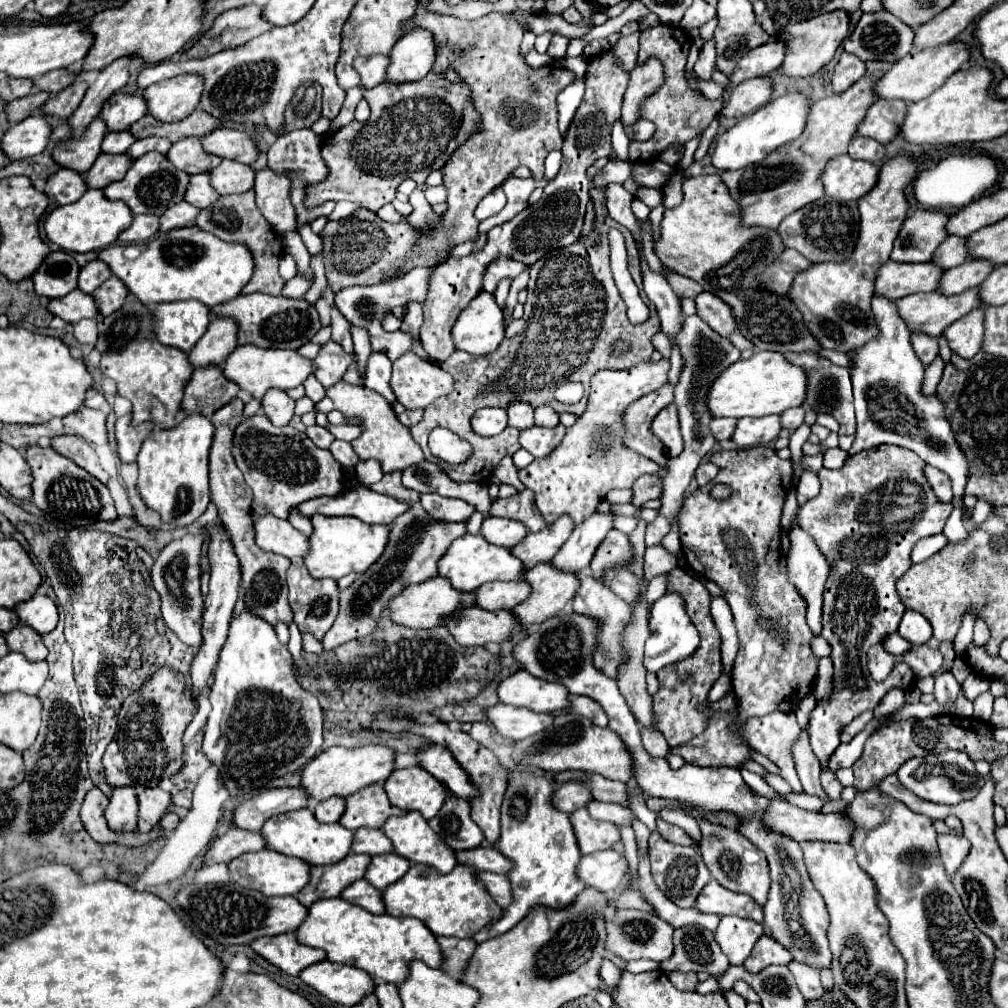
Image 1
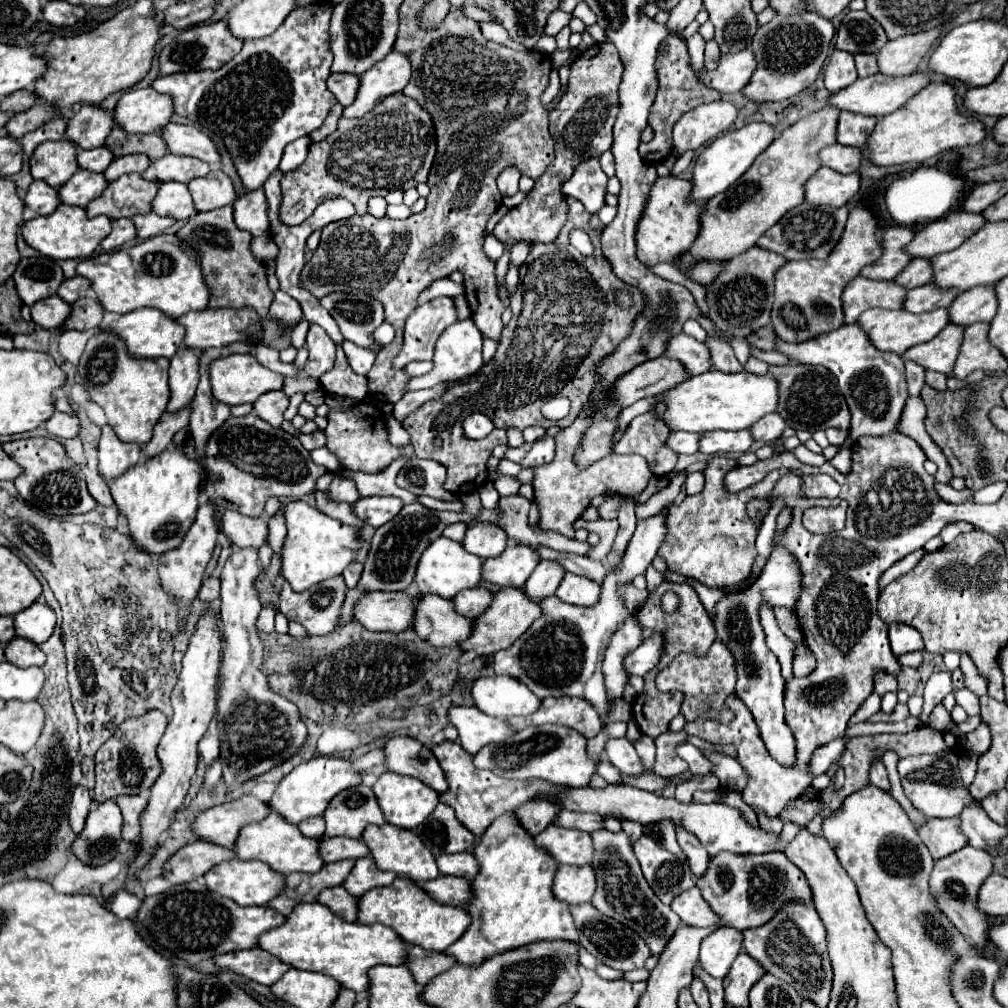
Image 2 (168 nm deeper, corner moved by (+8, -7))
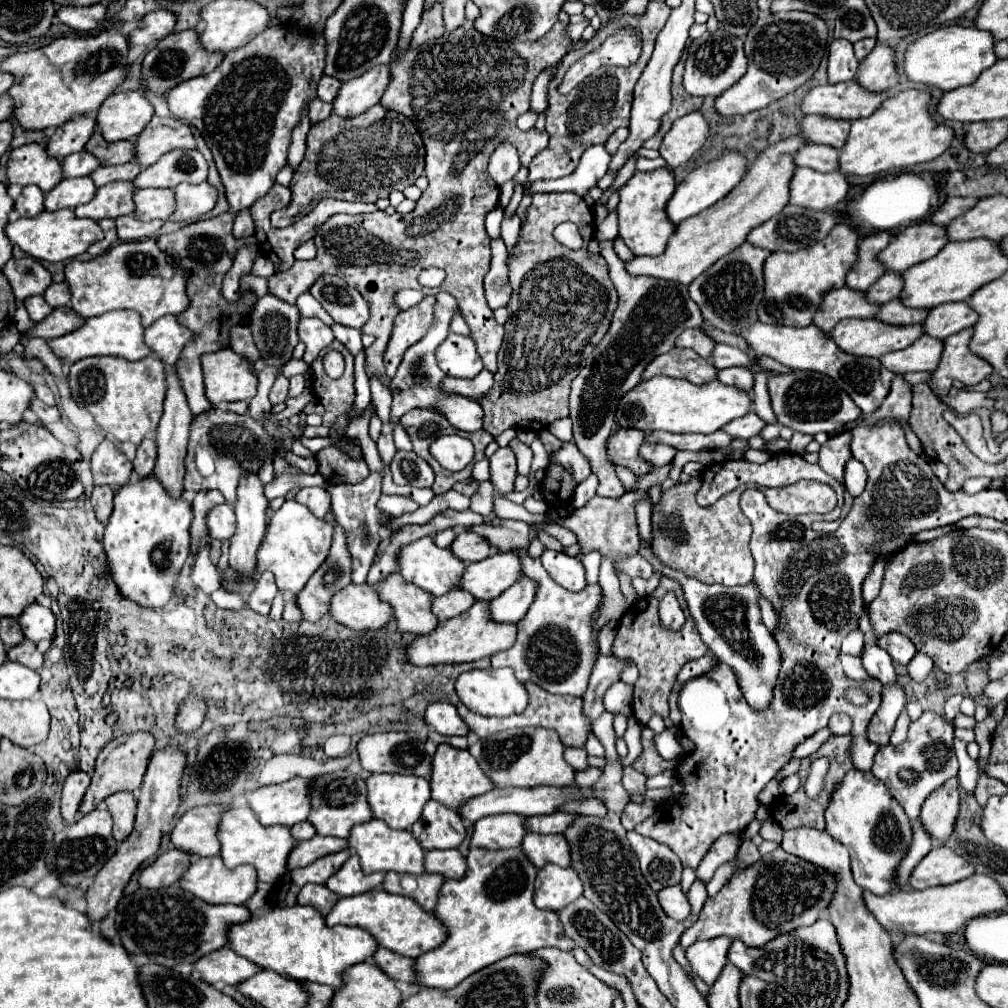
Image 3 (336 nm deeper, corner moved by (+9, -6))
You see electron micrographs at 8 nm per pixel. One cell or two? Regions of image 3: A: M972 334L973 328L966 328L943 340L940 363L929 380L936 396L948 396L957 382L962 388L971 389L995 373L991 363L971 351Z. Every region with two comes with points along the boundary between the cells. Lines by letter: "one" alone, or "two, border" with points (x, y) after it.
A: one

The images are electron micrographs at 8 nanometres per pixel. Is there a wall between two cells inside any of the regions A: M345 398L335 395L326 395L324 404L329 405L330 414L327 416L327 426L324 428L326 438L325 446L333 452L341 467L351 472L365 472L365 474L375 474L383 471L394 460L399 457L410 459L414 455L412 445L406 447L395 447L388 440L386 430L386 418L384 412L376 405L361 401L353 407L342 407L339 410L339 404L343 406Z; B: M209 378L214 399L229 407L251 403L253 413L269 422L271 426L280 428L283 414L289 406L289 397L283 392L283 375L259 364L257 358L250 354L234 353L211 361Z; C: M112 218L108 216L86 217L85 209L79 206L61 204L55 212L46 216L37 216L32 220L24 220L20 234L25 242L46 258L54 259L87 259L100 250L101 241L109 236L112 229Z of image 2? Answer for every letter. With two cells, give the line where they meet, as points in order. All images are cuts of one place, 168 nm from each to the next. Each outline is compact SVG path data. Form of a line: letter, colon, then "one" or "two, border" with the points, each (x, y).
A: one
B: two, border (281, 389), (272, 389), (265, 392), (252, 405)
C: one

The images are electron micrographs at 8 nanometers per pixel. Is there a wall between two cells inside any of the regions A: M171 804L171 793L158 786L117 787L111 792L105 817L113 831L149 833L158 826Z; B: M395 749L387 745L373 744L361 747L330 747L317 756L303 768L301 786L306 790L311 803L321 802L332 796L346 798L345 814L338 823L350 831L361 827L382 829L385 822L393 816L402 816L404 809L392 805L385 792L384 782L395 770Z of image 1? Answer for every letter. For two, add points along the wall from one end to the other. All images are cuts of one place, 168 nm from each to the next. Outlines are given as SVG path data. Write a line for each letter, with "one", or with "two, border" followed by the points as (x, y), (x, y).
A: two, border (136, 788), (138, 800), (137, 829)
B: two, border (383, 783), (372, 782), (367, 784), (346, 798)

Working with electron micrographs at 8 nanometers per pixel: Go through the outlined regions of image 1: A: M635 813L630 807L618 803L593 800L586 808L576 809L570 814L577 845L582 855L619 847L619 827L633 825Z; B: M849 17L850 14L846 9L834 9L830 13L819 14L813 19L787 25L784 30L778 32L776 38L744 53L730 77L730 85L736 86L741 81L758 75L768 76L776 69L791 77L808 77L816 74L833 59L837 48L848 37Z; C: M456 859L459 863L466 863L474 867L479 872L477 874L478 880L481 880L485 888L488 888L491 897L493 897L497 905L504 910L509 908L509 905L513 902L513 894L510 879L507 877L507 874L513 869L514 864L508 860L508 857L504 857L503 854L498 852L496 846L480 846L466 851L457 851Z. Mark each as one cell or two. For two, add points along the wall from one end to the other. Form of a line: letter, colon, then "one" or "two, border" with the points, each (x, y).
A: two, border (586, 808), (593, 817), (608, 820), (619, 826)
B: two, border (776, 37), (780, 38), (786, 45), (786, 52), (779, 65), (780, 68)
C: two, border (479, 873), (481, 871), (491, 871), (506, 874)

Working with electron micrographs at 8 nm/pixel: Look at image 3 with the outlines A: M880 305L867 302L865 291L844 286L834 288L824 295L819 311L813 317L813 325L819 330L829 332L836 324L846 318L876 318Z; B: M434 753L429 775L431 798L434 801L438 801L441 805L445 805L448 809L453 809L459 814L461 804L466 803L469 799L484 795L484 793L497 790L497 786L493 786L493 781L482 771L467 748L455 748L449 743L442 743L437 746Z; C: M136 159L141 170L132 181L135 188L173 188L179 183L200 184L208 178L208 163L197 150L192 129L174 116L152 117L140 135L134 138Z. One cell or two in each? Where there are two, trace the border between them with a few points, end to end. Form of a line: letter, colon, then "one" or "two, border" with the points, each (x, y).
A: one
B: one
C: two, border (196, 149), (173, 148), (164, 153), (155, 162), (141, 168)

